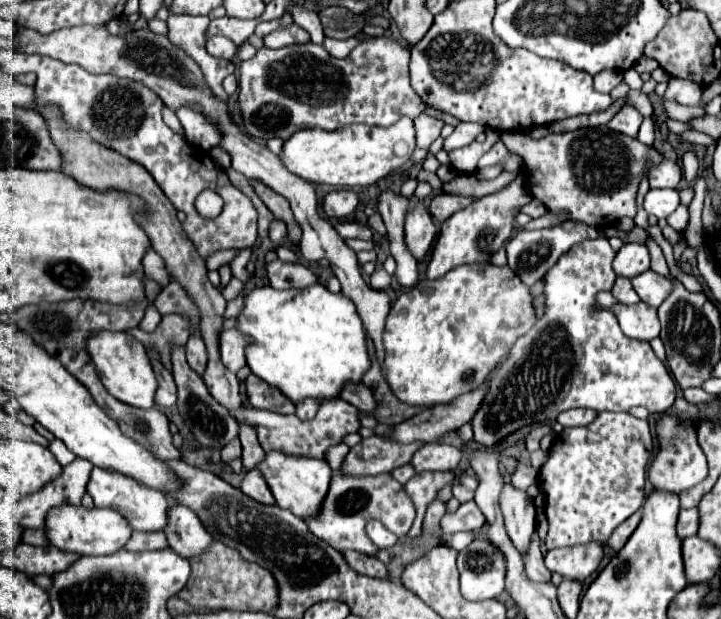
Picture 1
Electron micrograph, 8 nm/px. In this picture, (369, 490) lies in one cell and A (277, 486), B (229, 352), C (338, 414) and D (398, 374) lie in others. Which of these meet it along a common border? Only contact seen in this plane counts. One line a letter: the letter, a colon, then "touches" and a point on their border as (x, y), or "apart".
A: touches (322, 499)
B: apart
C: apart
D: apart

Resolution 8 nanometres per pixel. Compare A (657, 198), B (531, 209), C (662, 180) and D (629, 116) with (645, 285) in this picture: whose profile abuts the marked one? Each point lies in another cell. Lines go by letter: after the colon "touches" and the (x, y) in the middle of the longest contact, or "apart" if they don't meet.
A: apart
B: apart
C: apart
D: apart

